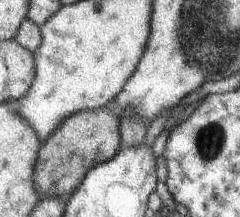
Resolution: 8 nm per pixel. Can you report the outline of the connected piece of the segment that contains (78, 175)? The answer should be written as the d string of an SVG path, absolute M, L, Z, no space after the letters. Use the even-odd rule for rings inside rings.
M110 105L72 115L42 144L34 177L38 193L44 199L61 197L67 200L82 185L90 170L120 153L121 145L121 117Z

